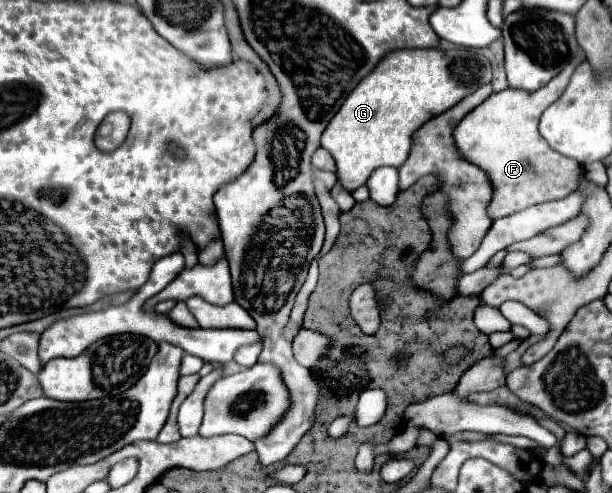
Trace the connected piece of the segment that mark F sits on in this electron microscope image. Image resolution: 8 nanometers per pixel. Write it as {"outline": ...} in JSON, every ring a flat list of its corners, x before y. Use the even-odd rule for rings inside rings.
{"outline":[[579,54,567,68,563,68,563,72,559,72,559,76,555,76,555,80,549,80,549,84,537,88,535,92,523,92,515,88,493,92,457,124,453,134,459,152,465,156,465,160,483,168,495,186,495,196,487,210,493,220,539,202,565,198,577,190,581,180,579,162,551,150,541,138,537,124,543,110,563,94,563,88,567,88,571,72,575,72,575,64,579,64,579,60,585,58]]}

